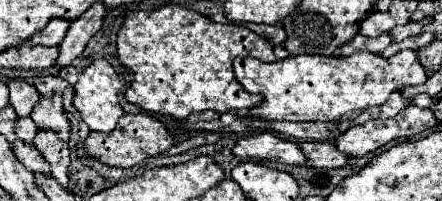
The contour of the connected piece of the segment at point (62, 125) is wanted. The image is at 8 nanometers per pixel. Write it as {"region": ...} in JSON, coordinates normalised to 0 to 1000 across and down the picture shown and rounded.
{"region":[[[136,478],[95,488],[90,517],[81,517],[81,537],[72,547],[68,587],[81,607],[90,647],[118,647],[127,657],[127,677],[136,677],[136,697],[158,697],[158,607],[145,567]]]}

